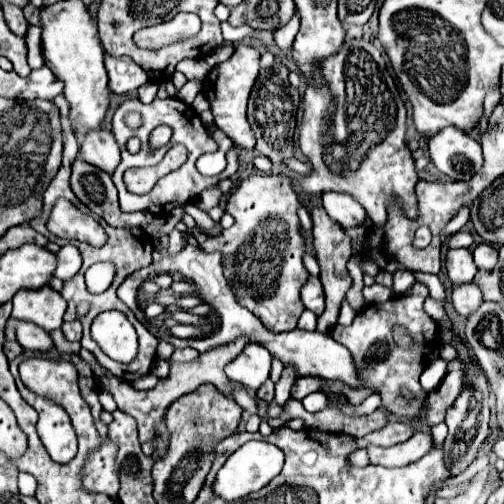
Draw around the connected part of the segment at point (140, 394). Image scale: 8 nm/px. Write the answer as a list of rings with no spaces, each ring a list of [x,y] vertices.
[[[240,336],[240,338],[236,338],[234,342],[230,342],[228,346],[216,346],[216,348],[212,348],[212,350],[201,353],[199,357],[196,358],[196,360],[192,360],[192,362],[186,362],[186,364],[172,364],[170,366],[170,376],[164,378],[164,380],[160,380],[160,382],[156,384],[156,388],[152,388],[152,390],[136,390],[132,384],[120,380],[120,378],[116,378],[116,376],[112,376],[112,372],[110,372],[110,370],[104,370],[104,366],[100,366],[98,362],[96,362],[96,368],[94,368],[94,376],[98,376],[100,386],[102,386],[106,392],[110,392],[110,394],[114,396],[118,408],[120,408],[122,412],[130,414],[132,418],[136,418],[136,422],[138,422],[138,432],[140,432],[140,442],[148,442],[148,440],[152,440],[152,438],[156,436],[156,432],[154,432],[154,422],[166,414],[168,406],[170,406],[174,400],[178,400],[180,396],[184,396],[184,394],[196,390],[200,384],[212,382],[224,396],[232,396],[236,390],[244,388],[244,386],[240,386],[240,384],[232,384],[232,382],[226,378],[224,366],[226,366],[228,362],[232,362],[232,360],[242,352],[242,348],[246,346],[246,342],[248,342],[248,338]]]

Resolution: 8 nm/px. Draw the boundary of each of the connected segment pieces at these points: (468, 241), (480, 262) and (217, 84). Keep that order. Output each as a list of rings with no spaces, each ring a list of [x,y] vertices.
[[[460,230],[460,232],[456,232],[454,236],[448,238],[450,248],[466,248],[466,246],[472,246],[472,242],[474,242],[472,234],[466,232],[466,230]]]
[[[482,242],[482,244],[478,244],[478,246],[474,248],[474,262],[476,262],[478,268],[490,270],[490,268],[496,264],[496,260],[498,260],[498,250],[492,248],[490,244]]]
[[[238,45],[234,48],[234,54],[218,64],[212,70],[212,80],[210,76],[204,82],[204,96],[210,102],[210,110],[214,114],[214,124],[238,146],[242,148],[254,148],[254,136],[250,130],[250,124],[246,120],[246,102],[248,94],[252,90],[252,84],[259,74],[260,53],[255,53],[255,49],[246,45]]]

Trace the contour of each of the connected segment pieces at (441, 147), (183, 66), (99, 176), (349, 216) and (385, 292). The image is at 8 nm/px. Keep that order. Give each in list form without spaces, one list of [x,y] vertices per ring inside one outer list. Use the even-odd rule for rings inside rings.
[[[448,126],[430,138],[430,160],[452,180],[470,180],[482,168],[482,148],[468,132]]]
[[[186,58],[177,64],[175,69],[183,73],[188,80],[205,78],[211,70],[204,58]]]
[[[76,158],[76,162],[72,164],[70,184],[80,202],[86,204],[94,214],[104,218],[110,226],[144,228],[152,220],[152,214],[148,212],[122,212],[118,206],[118,192],[112,182],[112,176],[84,162],[82,158]]]
[[[322,192],[322,204],[328,216],[338,222],[342,228],[358,226],[366,218],[364,206],[356,202],[356,198],[350,198],[350,194],[338,194],[338,192]]]
[[[374,284],[374,286],[364,286],[362,290],[362,296],[366,302],[384,302],[392,296],[392,290],[386,288],[386,286],[380,286],[380,284]]]

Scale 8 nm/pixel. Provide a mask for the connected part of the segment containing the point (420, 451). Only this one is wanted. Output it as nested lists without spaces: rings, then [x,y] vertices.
[[[416,432],[410,440],[400,442],[392,448],[368,446],[368,454],[370,454],[370,464],[392,468],[392,466],[406,466],[410,462],[416,462],[432,448],[434,448],[432,436],[428,432]]]

